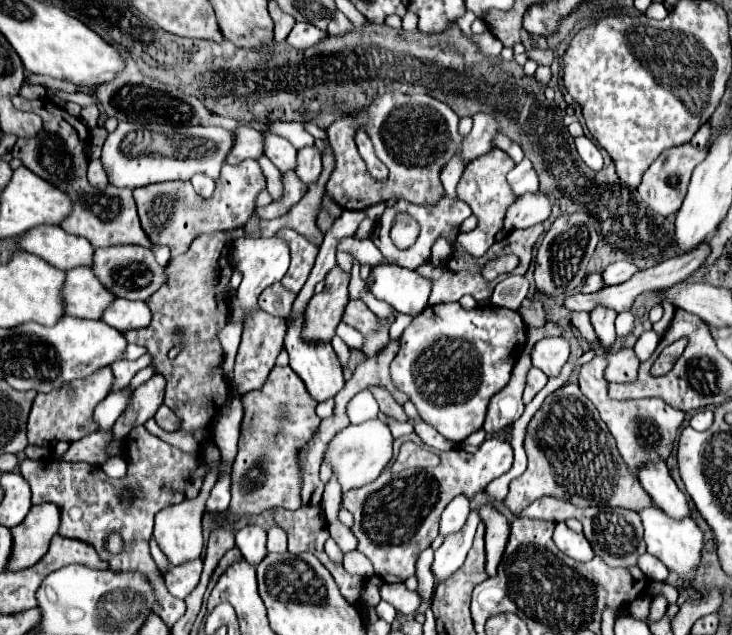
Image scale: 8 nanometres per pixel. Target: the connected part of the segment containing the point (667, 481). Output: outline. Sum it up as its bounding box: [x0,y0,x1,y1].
[638,461,688,517]

